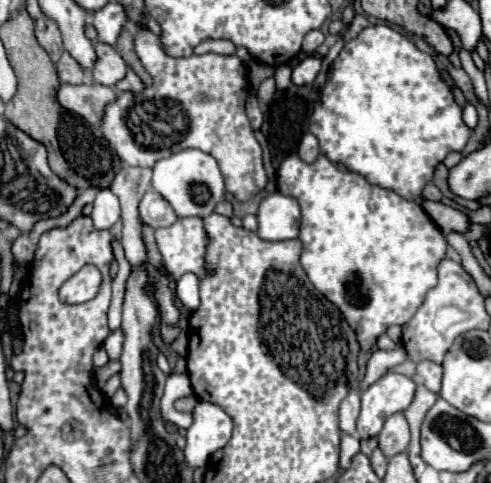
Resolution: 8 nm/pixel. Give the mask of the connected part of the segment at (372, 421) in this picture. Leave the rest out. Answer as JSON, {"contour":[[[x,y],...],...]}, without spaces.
{"contour":[[[388,372],[378,382],[370,384],[362,394],[362,410],[356,420],[356,432],[360,432],[360,438],[378,436],[388,416],[410,406],[414,388],[416,384],[412,378],[396,372]]]}

